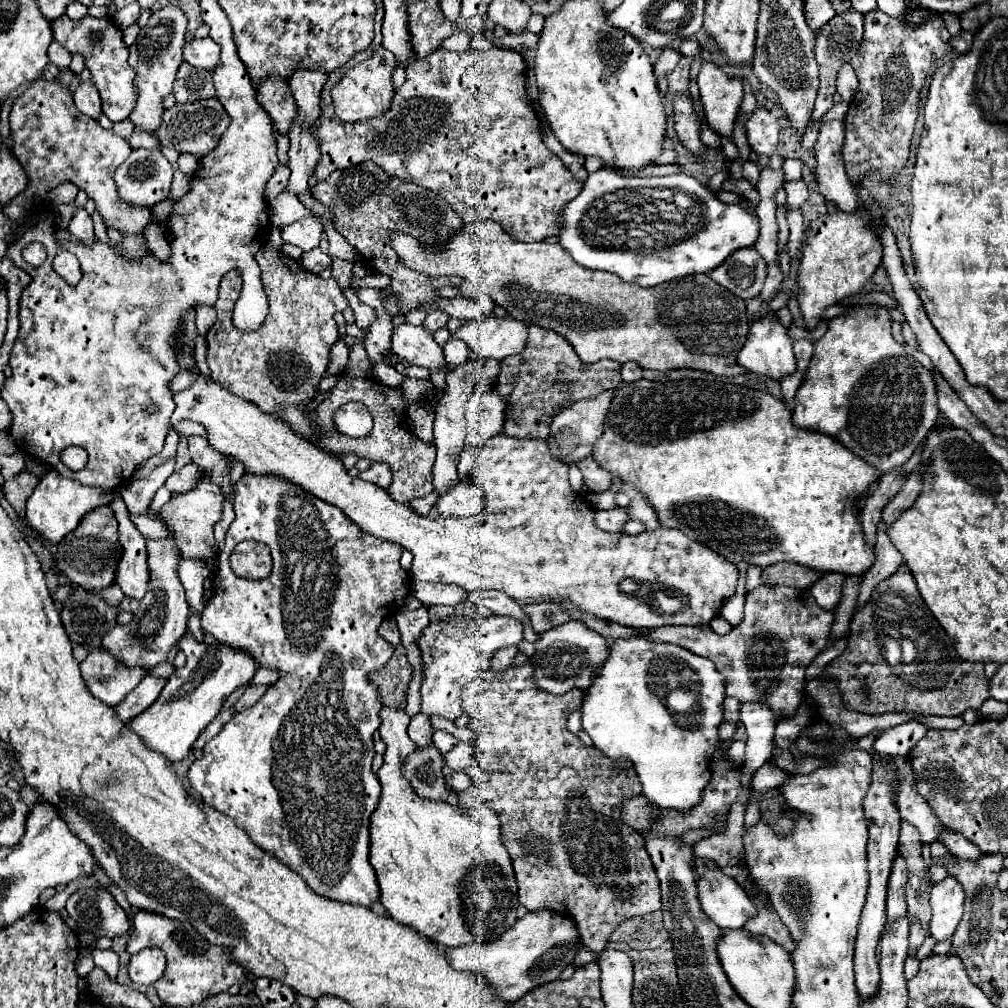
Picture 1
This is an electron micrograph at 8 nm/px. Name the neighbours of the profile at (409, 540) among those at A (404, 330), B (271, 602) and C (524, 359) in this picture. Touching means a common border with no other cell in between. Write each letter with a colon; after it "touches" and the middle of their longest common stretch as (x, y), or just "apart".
A: apart
B: touches (328, 503)
C: touches (522, 438)

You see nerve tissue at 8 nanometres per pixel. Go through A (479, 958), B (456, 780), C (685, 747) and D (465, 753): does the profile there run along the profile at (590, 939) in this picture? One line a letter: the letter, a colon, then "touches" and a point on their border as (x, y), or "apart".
A: touches (565, 916)
B: touches (470, 785)
C: touches (638, 777)
D: touches (474, 752)

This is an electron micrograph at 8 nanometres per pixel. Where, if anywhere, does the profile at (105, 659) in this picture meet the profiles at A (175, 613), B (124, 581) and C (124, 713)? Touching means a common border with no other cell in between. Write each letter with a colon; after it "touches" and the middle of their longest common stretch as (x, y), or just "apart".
A: touches (122, 664)
B: apart
C: touches (130, 691)

